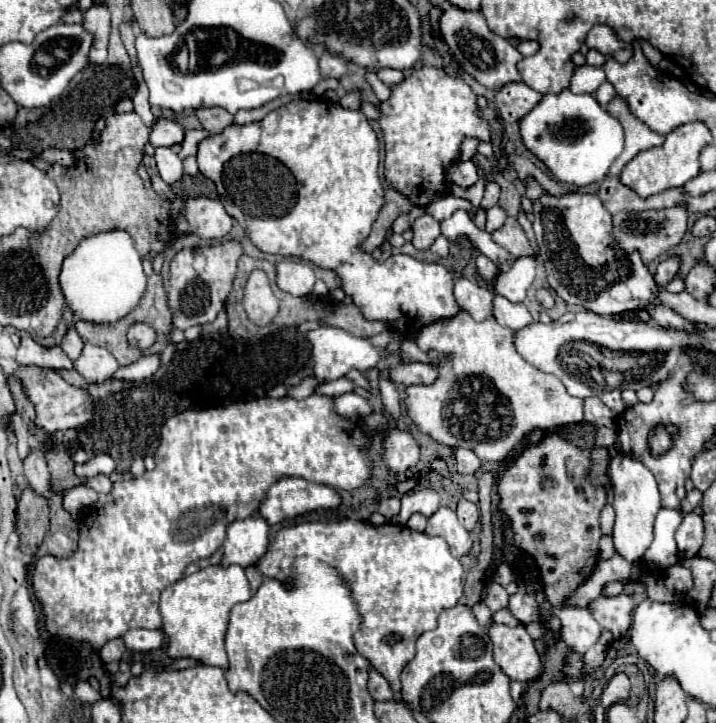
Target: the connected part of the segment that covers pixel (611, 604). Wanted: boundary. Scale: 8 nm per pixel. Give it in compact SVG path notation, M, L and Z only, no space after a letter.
M622 593L615 597L600 596L590 603L590 611L602 629L608 629L614 639L628 633L634 603L630 596Z

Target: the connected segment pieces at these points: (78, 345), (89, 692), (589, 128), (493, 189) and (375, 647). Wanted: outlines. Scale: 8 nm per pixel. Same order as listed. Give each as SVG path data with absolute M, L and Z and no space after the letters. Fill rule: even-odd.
M72 329L72 331L68 331L68 333L64 335L64 339L62 339L62 349L64 349L64 353L66 353L72 361L76 361L76 357L80 357L82 347L84 347L84 339L76 333L76 329Z
M78 683L78 685L74 687L74 695L76 695L76 699L84 701L86 705L92 705L92 703L96 703L96 701L100 701L100 699L102 699L102 697L100 697L100 693L98 693L98 691L94 691L88 683Z
M564 89L558 95L544 95L540 105L532 109L522 121L520 121L520 133L522 141L552 173L558 181L586 187L592 183L600 183L606 175L610 165L618 159L618 155L624 151L624 127L622 123L612 117L590 93L572 93L570 89ZM566 121L578 121L580 131L576 135L568 137L556 137L556 131L564 127ZM574 157L598 157L600 163L574 163Z
M488 183L486 185L486 193L484 193L484 199L482 199L482 207L484 209L490 209L498 203L498 197L500 197L500 187L496 183Z
M302 521L278 531L266 555L256 563L264 577L286 581L292 577L292 561L296 553L316 555L336 567L352 589L364 623L354 635L360 655L380 671L396 697L402 693L400 673L414 657L416 639L436 627L438 615L446 607L454 607L462 597L462 563L450 555L448 543L442 537L410 531L406 525L386 523L374 527L366 521Z

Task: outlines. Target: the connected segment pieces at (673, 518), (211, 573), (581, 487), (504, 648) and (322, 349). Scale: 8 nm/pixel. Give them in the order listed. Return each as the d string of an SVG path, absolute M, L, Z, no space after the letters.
M660 509L654 523L654 543L644 555L650 565L662 565L664 561L678 561L678 549L674 533L682 523L682 513L676 509Z
M208 565L172 583L160 597L160 613L164 619L162 631L170 639L168 655L176 659L194 657L204 665L226 669L228 657L224 651L224 635L228 627L228 615L236 603L248 601L250 597L250 583L240 565Z
M558 433L546 435L542 441L524 449L514 461L500 467L494 477L498 479L498 495L500 495L500 511L510 519L514 543L530 553L542 575L544 591L552 607L564 609L568 599L576 593L576 589L590 577L598 563L598 541L600 533L600 513L606 505L606 489L592 485L588 479L588 471L592 467L592 457L588 451L578 449L568 439Z
M490 625L488 635L494 645L494 661L510 679L528 683L538 677L542 663L524 625Z
M320 325L320 327L312 329L312 331L308 331L308 341L312 345L314 375L316 375L318 383L336 381L336 379L344 377L350 369L356 369L356 371L364 373L368 369L374 369L380 359L390 355L386 347L376 347L368 339L352 337L348 331L338 329L338 327L330 327L330 325Z

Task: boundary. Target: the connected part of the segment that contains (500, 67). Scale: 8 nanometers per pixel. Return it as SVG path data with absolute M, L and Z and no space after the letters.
M448 5L440 17L440 33L450 47L450 53L454 61L460 63L460 67L472 75L480 85L488 89L500 89L506 83L520 81L520 75L516 71L516 63L522 59L516 47L512 47L504 37L490 31L486 25L486 19L480 11L466 11L454 5Z

